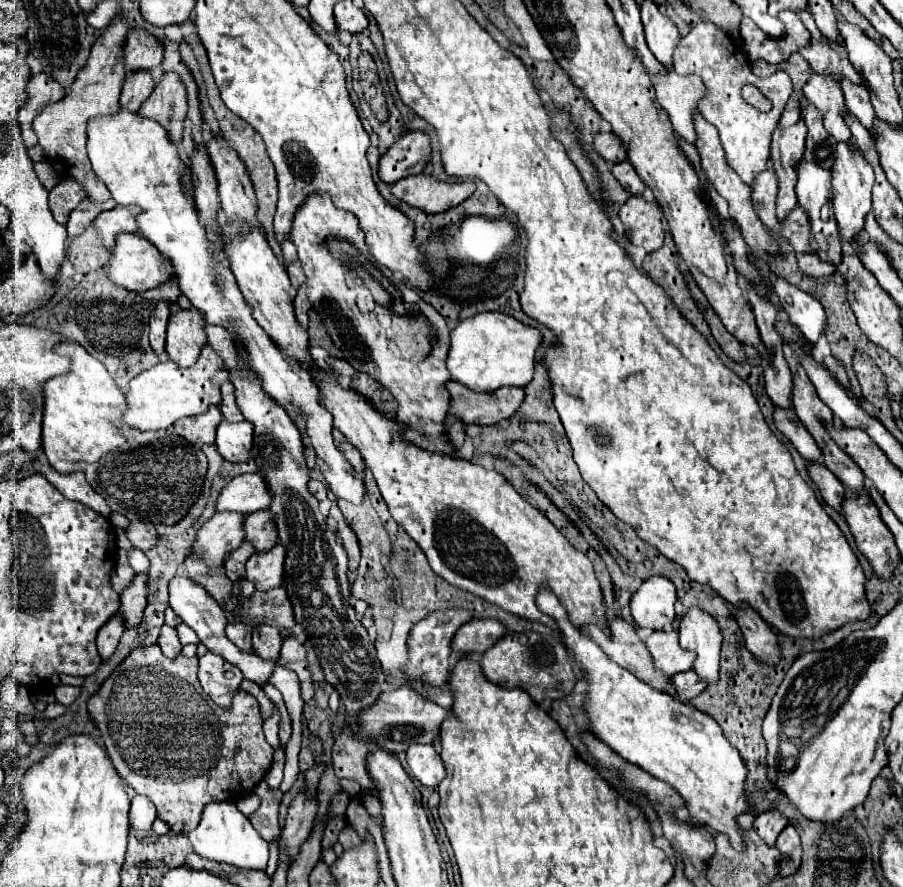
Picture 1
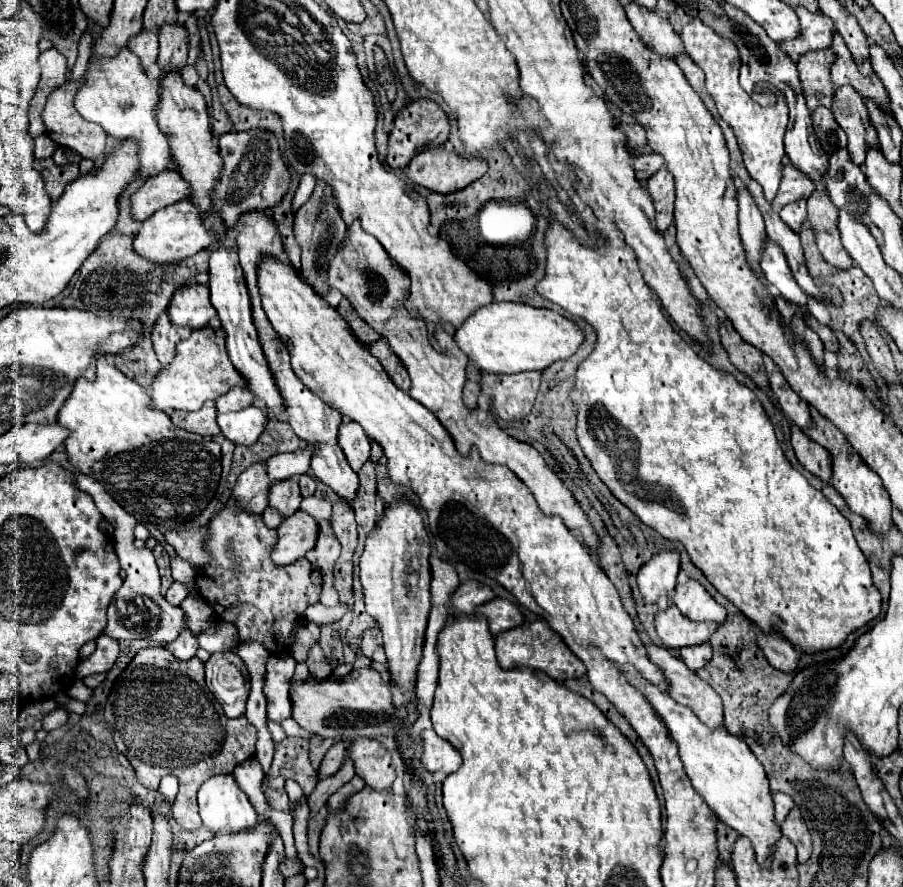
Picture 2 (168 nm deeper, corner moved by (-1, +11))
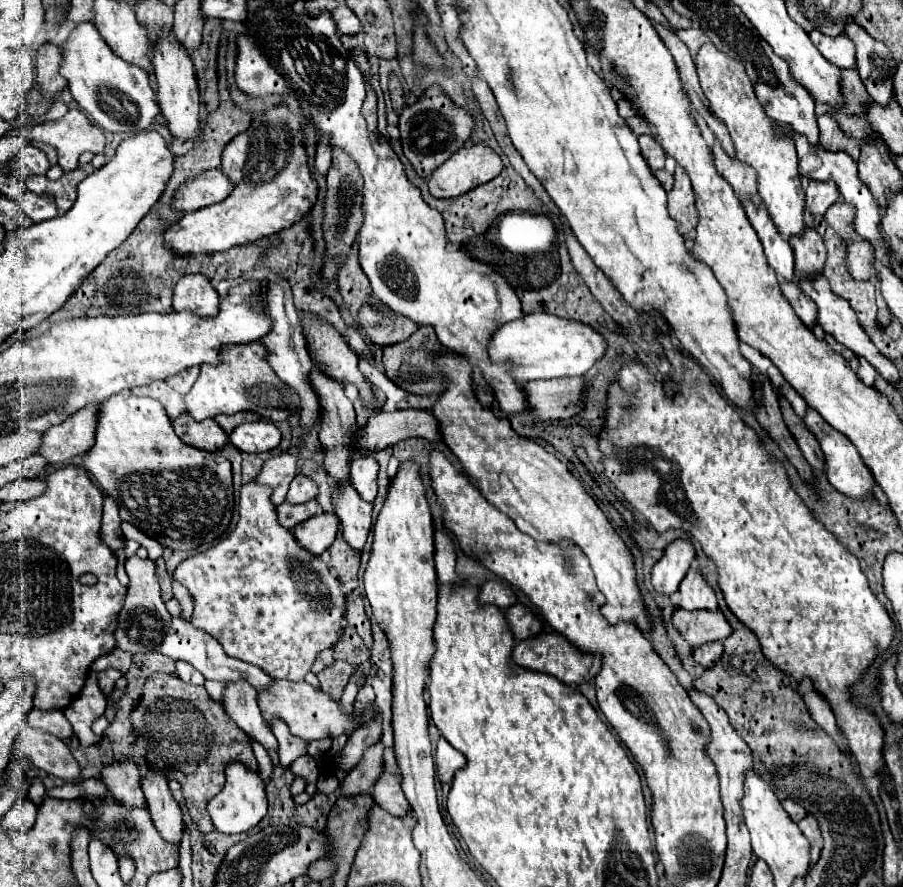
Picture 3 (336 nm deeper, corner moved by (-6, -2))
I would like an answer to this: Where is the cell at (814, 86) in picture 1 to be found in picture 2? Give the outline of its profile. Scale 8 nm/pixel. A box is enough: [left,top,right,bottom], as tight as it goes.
[832,88,880,166]

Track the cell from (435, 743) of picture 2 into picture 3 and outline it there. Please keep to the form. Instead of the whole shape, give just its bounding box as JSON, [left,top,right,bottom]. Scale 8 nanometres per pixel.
[435,737,467,783]

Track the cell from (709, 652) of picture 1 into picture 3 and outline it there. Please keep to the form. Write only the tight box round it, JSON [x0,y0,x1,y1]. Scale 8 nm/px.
[679,571,719,611]

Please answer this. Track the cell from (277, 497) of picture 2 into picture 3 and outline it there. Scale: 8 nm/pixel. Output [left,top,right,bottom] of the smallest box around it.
[285,475,317,505]

